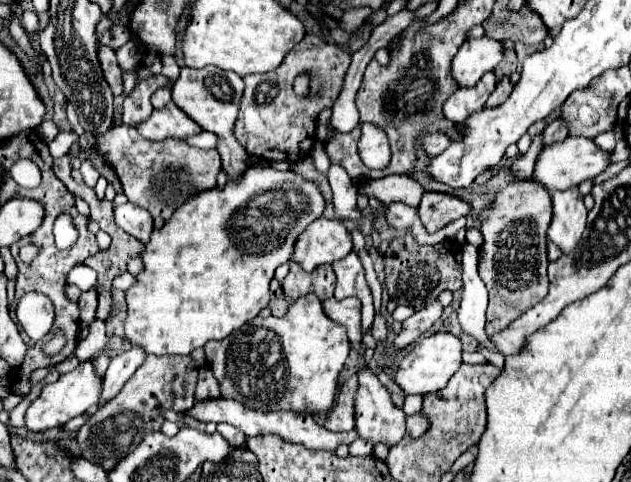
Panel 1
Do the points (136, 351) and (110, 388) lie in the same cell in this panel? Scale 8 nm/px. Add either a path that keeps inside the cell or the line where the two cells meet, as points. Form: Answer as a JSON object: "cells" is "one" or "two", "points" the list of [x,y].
{"cells":"one","points":[[124,375]]}

